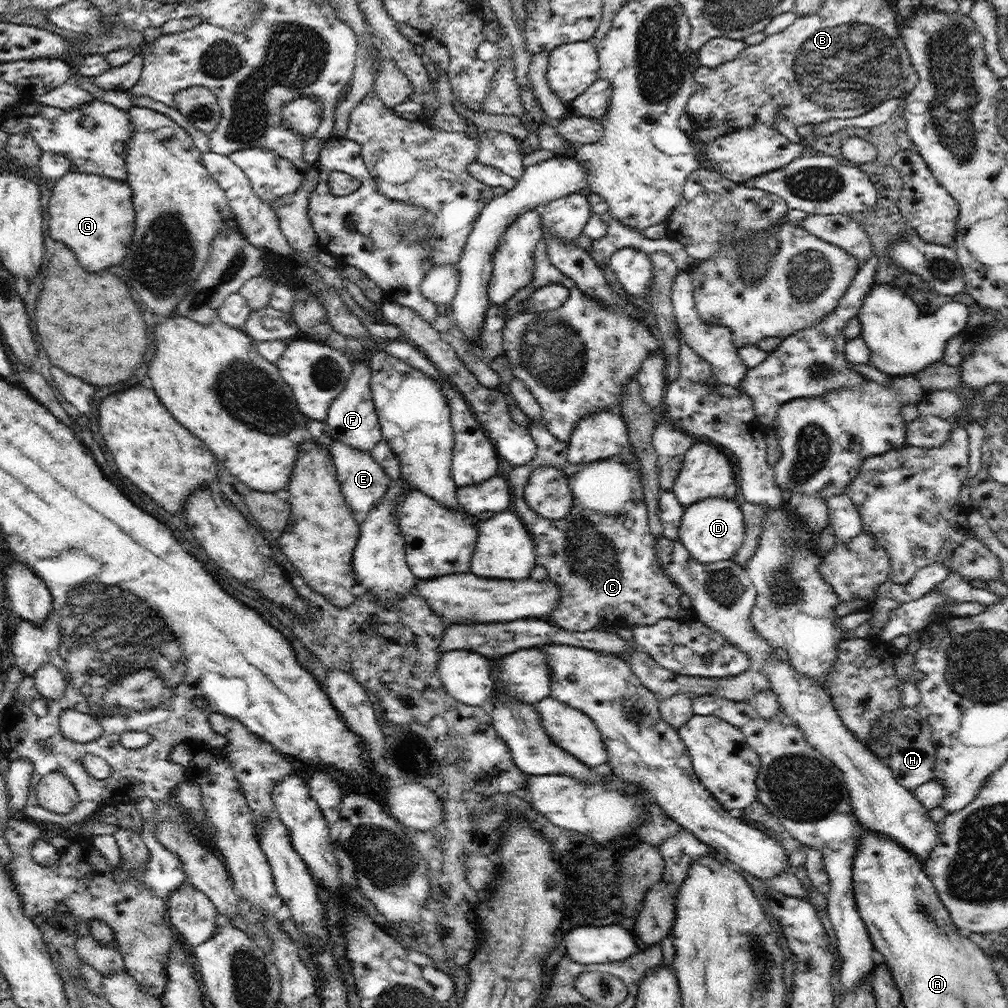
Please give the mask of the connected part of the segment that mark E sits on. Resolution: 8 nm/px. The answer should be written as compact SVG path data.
M335 440L329 446L329 450L334 460L334 466L338 474L338 480L346 502L350 505L352 513L360 521L376 507L376 503L380 503L380 499L384 498L384 493L388 491L391 479L384 472L382 465L376 462L370 451L362 451L356 449L340 440Z

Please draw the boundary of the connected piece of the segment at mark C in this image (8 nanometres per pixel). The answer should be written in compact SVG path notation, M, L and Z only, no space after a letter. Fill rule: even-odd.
M542 422L531 423L529 434L538 451L536 458L524 465L515 466L510 472L508 480L512 498L511 509L520 517L533 538L536 545L535 564L546 566L548 576L560 587L560 604L549 614L550 622L564 630L586 632L597 624L610 628L632 628L636 623L652 625L663 618L692 620L695 612L682 608L678 601L682 596L682 587L674 583L674 579L671 579L658 561L656 537L650 532L648 510L640 478L640 463L634 455L634 449L624 447L618 455L575 465L568 461L569 442L557 440ZM542 465L554 465L564 471L572 492L572 508L560 520L548 520L536 514L524 500L524 485L528 485L528 477L536 467Z

